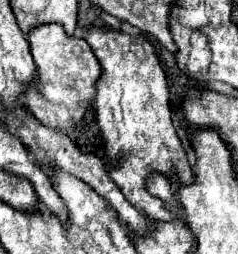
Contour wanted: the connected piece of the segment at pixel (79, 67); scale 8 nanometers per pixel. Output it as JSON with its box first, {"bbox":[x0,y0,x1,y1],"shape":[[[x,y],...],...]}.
{"bbox":[26,24,102,136],"shape":[[[60,24],[38,26],[28,34],[28,42],[38,66],[38,84],[28,90],[26,106],[40,122],[44,122],[44,126],[52,126],[52,130],[72,136],[76,130],[86,126],[84,116],[94,106],[92,100],[96,96],[96,82],[102,68],[88,42],[84,42],[84,38],[66,36]]]}

